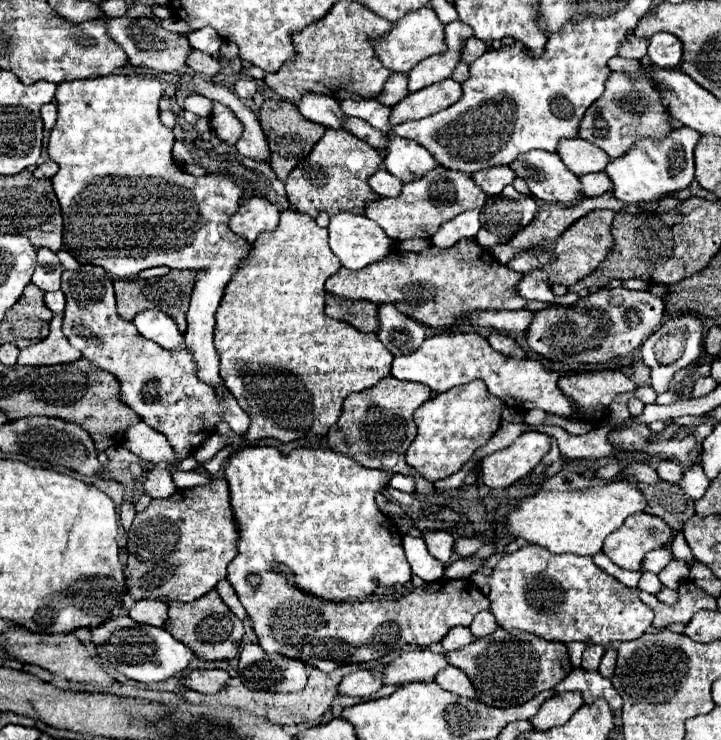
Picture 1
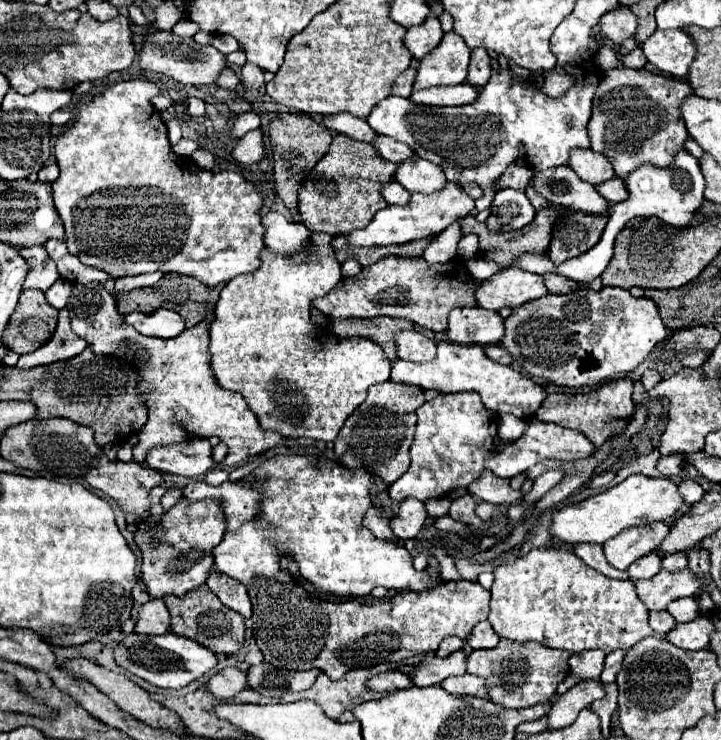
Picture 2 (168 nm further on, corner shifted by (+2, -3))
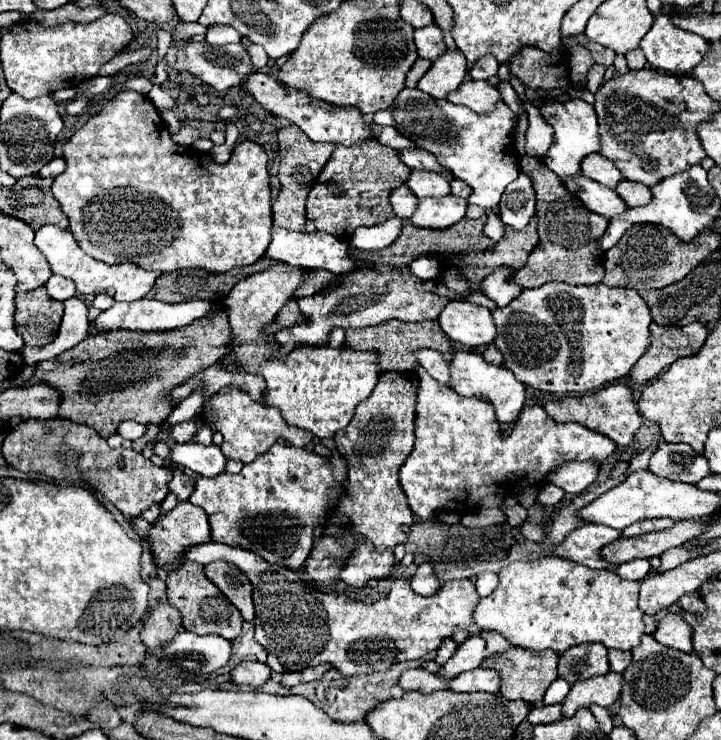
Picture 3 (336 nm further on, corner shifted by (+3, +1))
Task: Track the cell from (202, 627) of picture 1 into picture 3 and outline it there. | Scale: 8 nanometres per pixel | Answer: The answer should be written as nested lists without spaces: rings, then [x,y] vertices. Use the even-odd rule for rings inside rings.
[[[185,561],[181,567],[169,571],[167,575],[167,597],[173,607],[179,609],[183,617],[183,627],[191,633],[197,635],[207,635],[207,633],[217,633],[229,641],[233,641],[241,633],[243,617],[239,609],[205,577],[203,565]]]

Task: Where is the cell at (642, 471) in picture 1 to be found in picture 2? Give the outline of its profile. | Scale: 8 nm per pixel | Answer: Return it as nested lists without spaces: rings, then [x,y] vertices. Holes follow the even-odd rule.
[[[684,479],[684,481],[678,483],[678,493],[682,495],[682,499],[684,499],[686,505],[694,505],[694,503],[698,503],[702,499],[704,489],[694,479]]]

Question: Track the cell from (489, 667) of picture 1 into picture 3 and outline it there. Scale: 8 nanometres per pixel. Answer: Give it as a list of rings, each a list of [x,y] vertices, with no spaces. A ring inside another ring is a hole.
[[[513,647],[505,655],[495,655],[483,661],[481,667],[493,667],[499,671],[503,685],[501,685],[501,695],[505,699],[521,699],[527,703],[539,703],[543,701],[543,695],[551,681],[557,679],[557,653],[555,651],[529,651],[523,647]]]

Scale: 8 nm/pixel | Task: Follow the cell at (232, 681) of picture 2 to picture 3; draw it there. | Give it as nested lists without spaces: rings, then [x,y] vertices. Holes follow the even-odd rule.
[[[243,661],[231,671],[231,681],[237,685],[251,685],[251,687],[261,687],[269,677],[271,669],[265,663],[259,661]]]

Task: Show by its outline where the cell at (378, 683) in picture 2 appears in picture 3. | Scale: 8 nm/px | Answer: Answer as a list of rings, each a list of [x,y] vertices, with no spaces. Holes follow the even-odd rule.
[[[409,669],[401,675],[399,685],[405,691],[421,691],[421,693],[433,693],[439,689],[449,689],[449,681],[445,677],[431,675],[425,669]]]

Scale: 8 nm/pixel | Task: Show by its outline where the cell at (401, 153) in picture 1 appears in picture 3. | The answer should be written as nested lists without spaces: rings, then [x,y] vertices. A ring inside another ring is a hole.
[[[411,171],[411,177],[407,179],[409,189],[419,197],[445,197],[451,193],[449,179],[431,173],[431,171]]]

